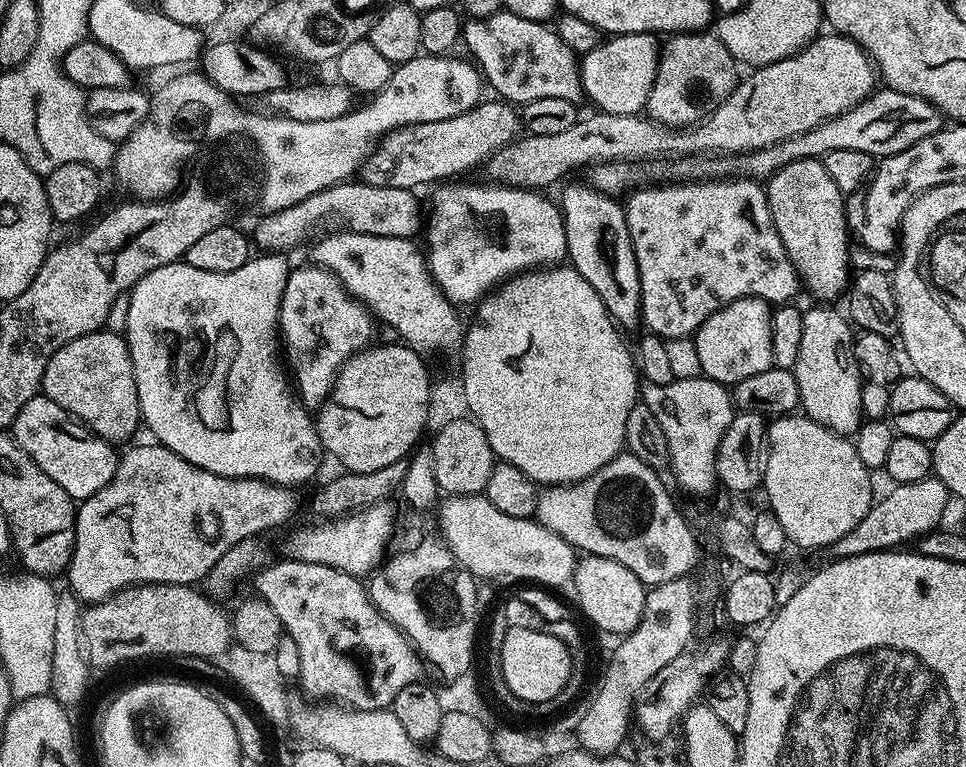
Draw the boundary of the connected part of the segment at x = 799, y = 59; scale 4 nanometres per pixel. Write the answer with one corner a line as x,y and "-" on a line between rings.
820,34
815,40
809,42
800,52
787,57
782,61
776,61
770,65
762,65
755,70
749,71
749,76
739,81
736,88
726,98
726,102
722,102
715,108
705,120
700,121
698,124
692,125
690,128
671,128
665,124
659,124
657,120
649,120
647,115
641,114
639,116
631,116
630,114
610,114
609,112
602,112
599,110
593,111
593,116
577,119
574,126
569,126
567,130
562,130
558,134
542,134
541,136
533,136
531,134
521,135
519,138
507,144
502,150
498,150
493,156
486,161
486,169
488,168
487,179
489,181
503,184
509,187
524,187
533,190
548,190
555,180
563,181
571,168
576,167
578,164
585,164
590,166
595,162
601,160
626,160
629,162
645,162
651,156
672,156
671,158
679,158
681,156
703,156
705,154
739,154
741,152
753,152
754,150
762,150
766,146
774,146
778,142
782,142
786,138
794,138
798,134
806,134
808,130
814,130
814,126
818,126
822,122
826,122
830,118
834,118
838,114
842,114
846,110
850,110
854,106
858,106
858,102
862,102
866,97
872,95
874,89
878,84
878,73
872,63
868,53
863,52
858,45
855,44
850,38
845,36
837,36
835,34

